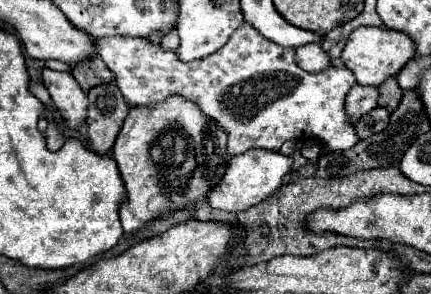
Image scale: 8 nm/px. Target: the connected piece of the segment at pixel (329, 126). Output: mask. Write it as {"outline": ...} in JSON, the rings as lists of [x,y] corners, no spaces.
{"outline":[[[247,23],[217,53],[193,63],[179,61],[175,51],[163,51],[147,39],[91,37],[91,41],[97,55],[115,73],[115,83],[131,107],[155,107],[169,95],[191,99],[227,131],[229,155],[241,155],[255,147],[279,151],[285,141],[303,135],[321,139],[333,151],[349,149],[359,141],[353,125],[345,125],[343,115],[343,99],[355,85],[353,73],[333,65],[321,73],[307,73],[297,67],[295,49],[265,39]]]}

